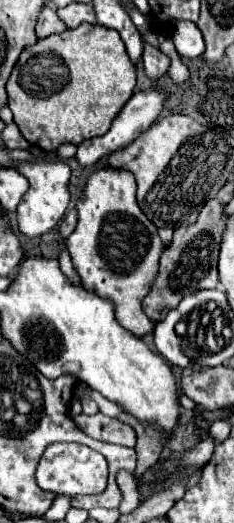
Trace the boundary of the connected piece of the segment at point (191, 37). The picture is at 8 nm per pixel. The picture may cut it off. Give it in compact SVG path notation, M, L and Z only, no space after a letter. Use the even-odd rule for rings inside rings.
M183 20L183 22L173 24L173 28L169 28L169 30L171 30L171 40L173 40L177 52L183 58L199 58L205 52L203 36L195 24L189 24Z

